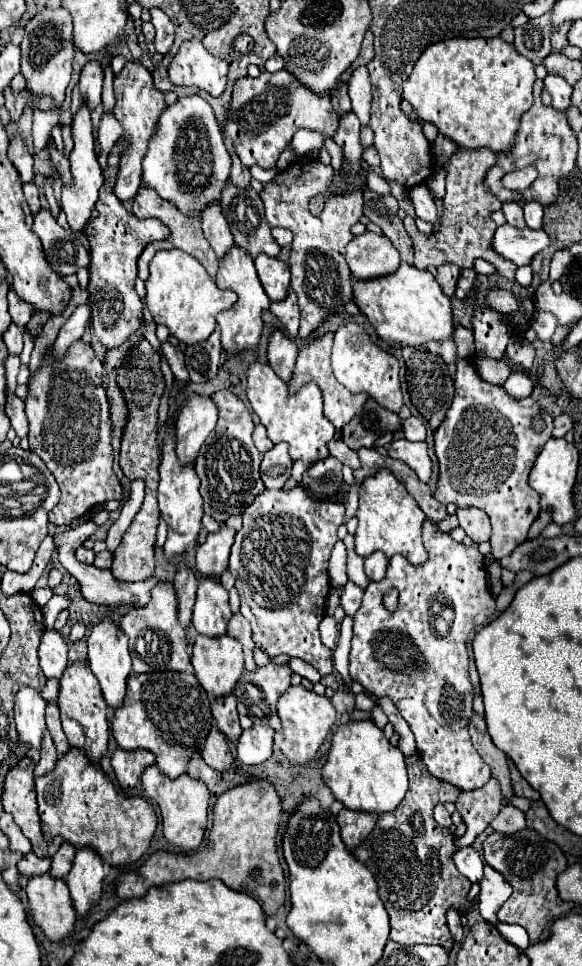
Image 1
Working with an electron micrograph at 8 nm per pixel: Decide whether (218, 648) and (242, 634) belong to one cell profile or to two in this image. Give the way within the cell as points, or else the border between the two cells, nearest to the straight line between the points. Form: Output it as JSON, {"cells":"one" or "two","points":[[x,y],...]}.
{"cells":"two","points":[[227,634],[231,636],[231,638],[236,639],[236,641],[239,641],[242,644],[245,670]]}

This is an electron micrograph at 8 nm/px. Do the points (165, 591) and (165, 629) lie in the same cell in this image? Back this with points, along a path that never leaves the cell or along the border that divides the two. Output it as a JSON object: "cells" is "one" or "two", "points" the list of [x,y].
{"cells":"one","points":[[166,610]]}

